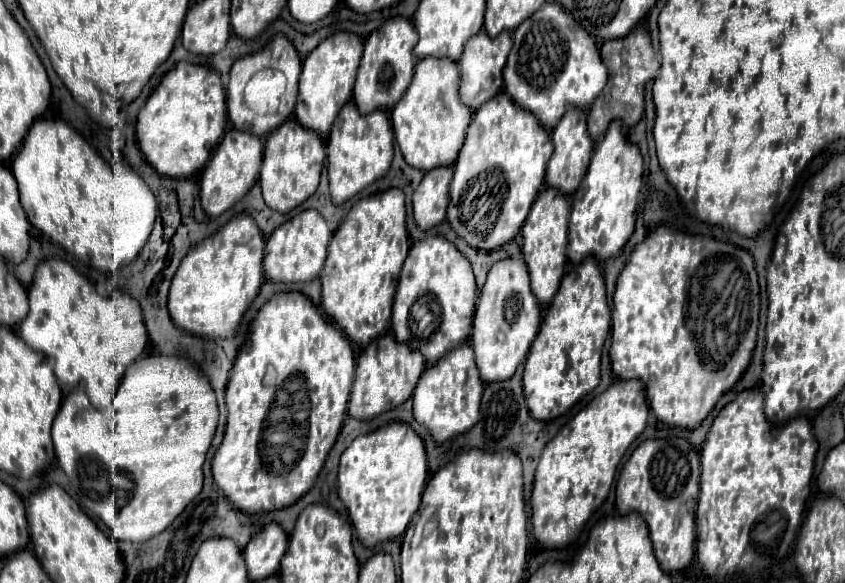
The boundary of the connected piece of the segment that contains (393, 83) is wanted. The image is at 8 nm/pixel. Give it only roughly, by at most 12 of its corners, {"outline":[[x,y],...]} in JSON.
{"outline":[[390,18],[366,38],[354,86],[362,116],[412,82],[418,32]]}

